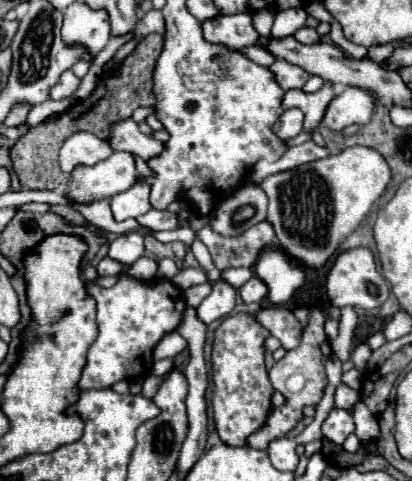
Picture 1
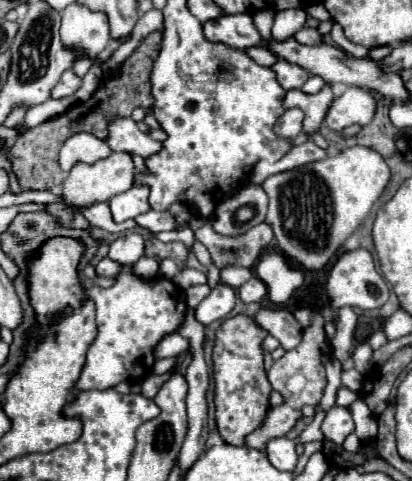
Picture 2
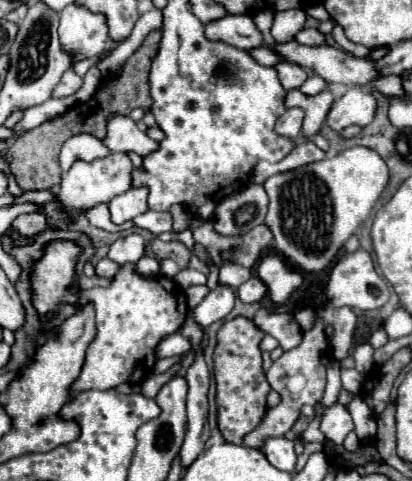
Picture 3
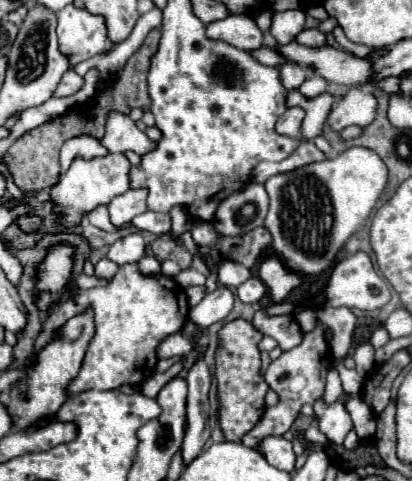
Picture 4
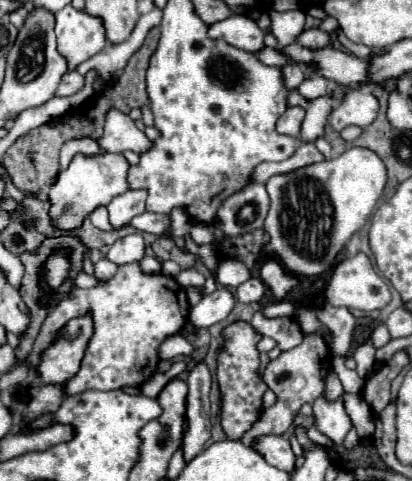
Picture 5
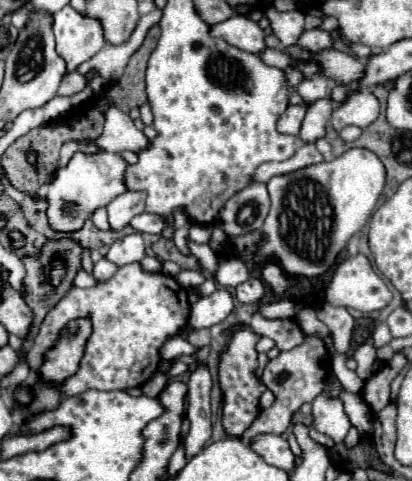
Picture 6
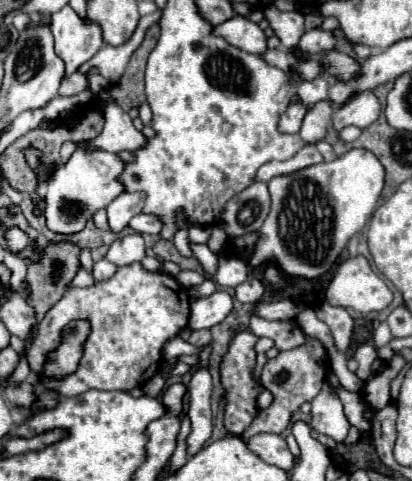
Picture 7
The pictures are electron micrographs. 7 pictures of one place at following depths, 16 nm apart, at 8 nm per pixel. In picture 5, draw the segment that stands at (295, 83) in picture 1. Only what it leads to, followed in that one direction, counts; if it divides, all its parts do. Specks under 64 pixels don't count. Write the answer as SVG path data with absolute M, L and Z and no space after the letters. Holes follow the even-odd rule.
M296 62L282 66L282 68L280 68L280 72L282 72L284 86L286 86L288 90L294 90L294 88L298 88L298 86L304 82L304 78L306 78L304 70L302 70L302 68L300 68L300 64L296 64Z

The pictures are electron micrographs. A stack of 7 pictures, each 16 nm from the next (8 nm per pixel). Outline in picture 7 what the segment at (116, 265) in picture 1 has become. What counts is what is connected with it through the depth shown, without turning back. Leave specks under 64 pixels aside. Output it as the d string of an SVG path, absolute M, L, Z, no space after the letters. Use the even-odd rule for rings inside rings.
M102 258L100 262L96 262L94 264L94 270L92 270L92 276L94 276L94 280L96 282L104 282L104 280L110 280L112 276L114 276L114 272L118 270L118 266L116 264L112 264L112 262L108 262L106 258Z

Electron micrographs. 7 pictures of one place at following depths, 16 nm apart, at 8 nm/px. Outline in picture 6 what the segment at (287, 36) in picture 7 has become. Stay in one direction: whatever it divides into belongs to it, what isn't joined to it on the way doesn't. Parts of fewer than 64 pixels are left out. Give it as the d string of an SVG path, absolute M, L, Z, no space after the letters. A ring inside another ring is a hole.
M268 8L266 16L270 18L270 28L274 36L280 40L280 46L292 46L298 42L298 36L304 32L304 12L278 12L276 8Z

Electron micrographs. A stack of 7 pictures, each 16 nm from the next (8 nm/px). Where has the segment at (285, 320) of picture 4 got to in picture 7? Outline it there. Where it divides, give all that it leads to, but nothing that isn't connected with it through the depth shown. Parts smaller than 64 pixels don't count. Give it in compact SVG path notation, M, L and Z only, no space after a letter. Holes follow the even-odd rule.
M254 314L250 320L250 330L256 336L272 338L278 350L292 350L306 340L306 334L294 320L264 320L262 316Z

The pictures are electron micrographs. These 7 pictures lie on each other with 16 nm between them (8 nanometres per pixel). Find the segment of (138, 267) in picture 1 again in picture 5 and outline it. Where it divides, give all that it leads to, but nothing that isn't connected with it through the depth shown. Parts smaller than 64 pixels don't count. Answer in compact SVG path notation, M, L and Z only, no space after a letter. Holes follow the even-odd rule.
M144 256L140 260L140 270L144 274L158 274L160 272L160 262L156 258L152 258L152 256Z

